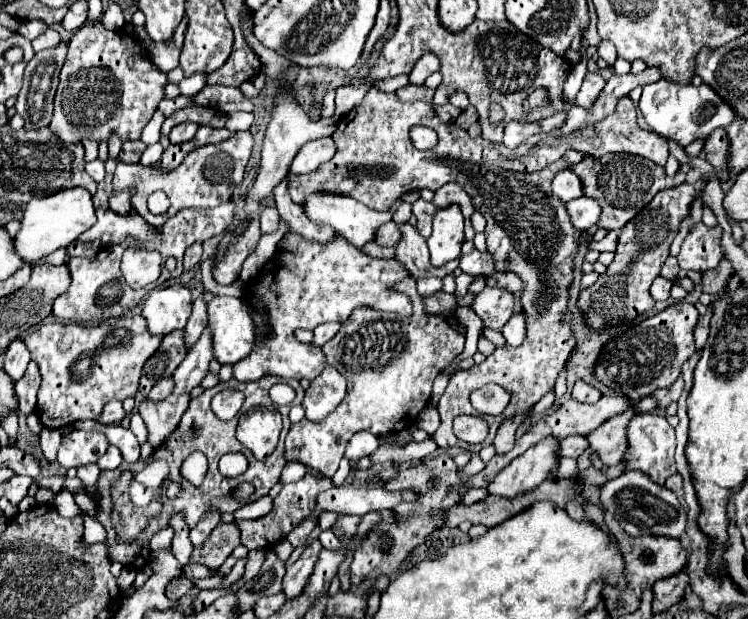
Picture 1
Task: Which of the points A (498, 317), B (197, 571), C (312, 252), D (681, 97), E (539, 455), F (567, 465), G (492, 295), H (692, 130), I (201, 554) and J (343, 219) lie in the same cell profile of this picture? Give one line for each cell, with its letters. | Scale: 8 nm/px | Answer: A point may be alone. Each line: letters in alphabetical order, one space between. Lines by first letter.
A G
B
C
D H
E
F
I
J

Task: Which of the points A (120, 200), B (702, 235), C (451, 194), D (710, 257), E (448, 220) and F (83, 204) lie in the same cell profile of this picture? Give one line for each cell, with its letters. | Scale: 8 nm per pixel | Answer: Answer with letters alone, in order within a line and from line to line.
A
B D
C
E
F

